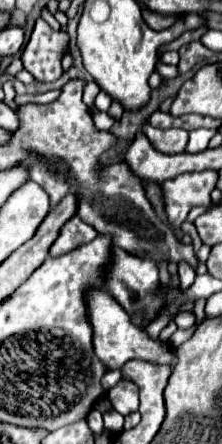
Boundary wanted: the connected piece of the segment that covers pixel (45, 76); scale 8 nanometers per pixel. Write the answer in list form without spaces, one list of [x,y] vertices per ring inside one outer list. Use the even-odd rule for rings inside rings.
[[[41,17],[37,19],[31,39],[21,55],[23,65],[37,81],[53,81],[61,77],[61,57],[63,47],[69,43],[67,31],[51,29]]]

